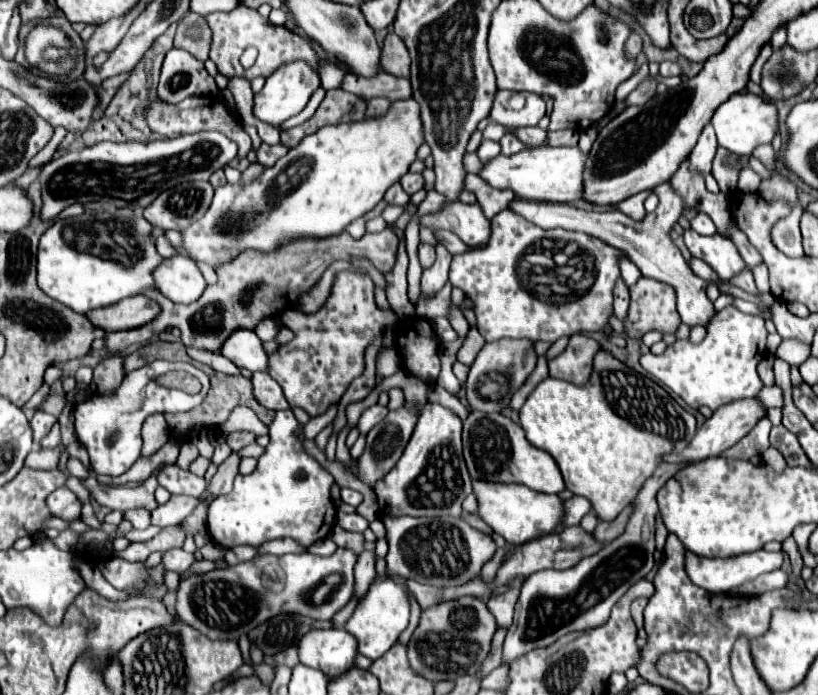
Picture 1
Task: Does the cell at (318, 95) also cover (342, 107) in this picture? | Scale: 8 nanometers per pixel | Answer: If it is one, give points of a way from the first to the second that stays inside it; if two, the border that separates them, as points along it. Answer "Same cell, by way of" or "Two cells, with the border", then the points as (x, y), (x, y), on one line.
Two cells, with the border (281, 132), (307, 122), (315, 114), (324, 98)

